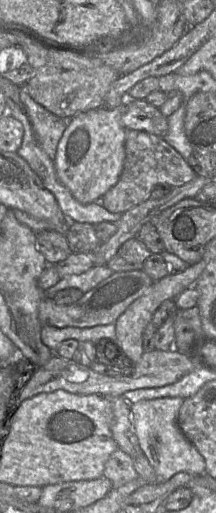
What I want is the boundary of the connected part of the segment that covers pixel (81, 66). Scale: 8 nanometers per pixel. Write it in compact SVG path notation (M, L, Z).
M48 51L47 62L23 85L29 95L51 113L64 118L101 107L111 84L120 74L99 58L89 58L67 51Z

